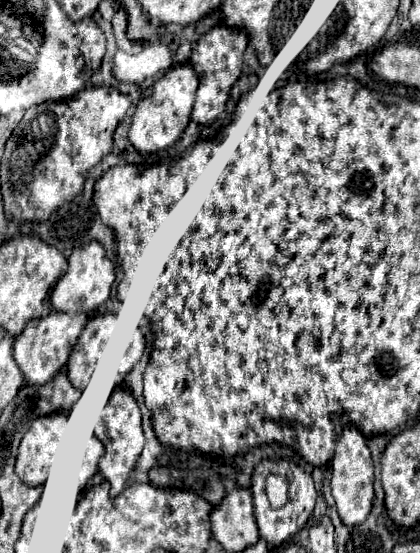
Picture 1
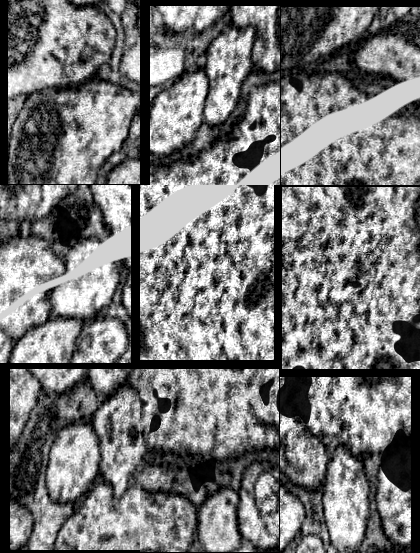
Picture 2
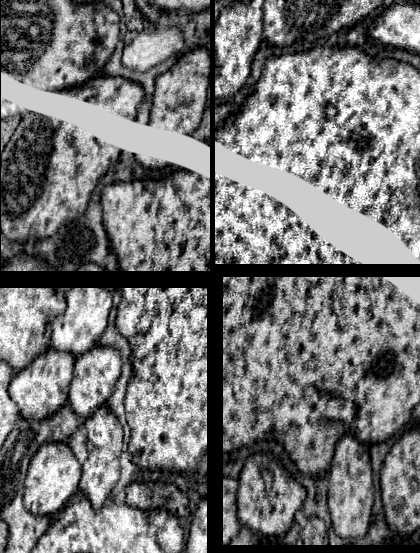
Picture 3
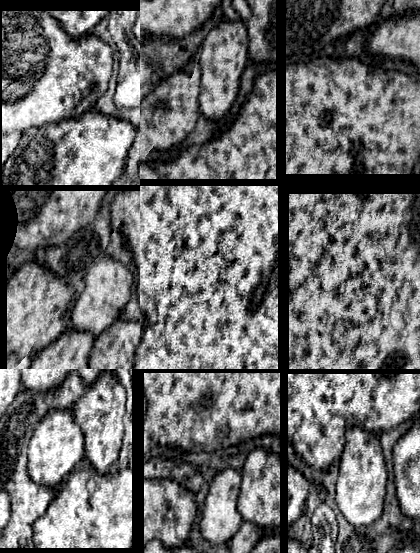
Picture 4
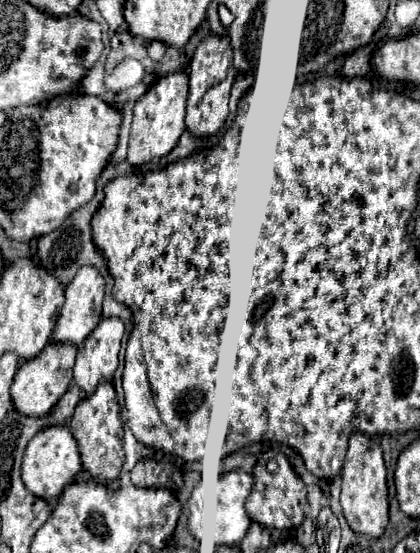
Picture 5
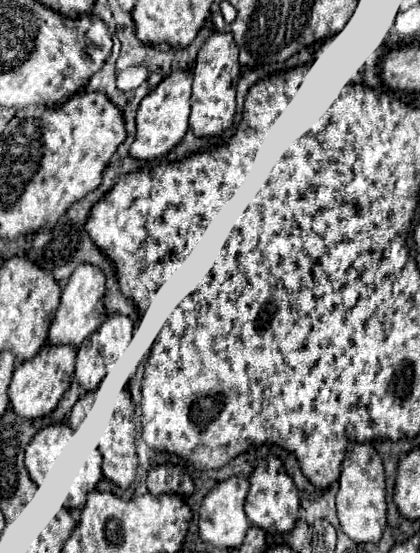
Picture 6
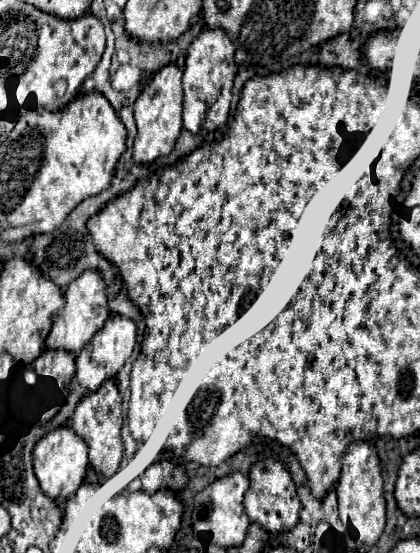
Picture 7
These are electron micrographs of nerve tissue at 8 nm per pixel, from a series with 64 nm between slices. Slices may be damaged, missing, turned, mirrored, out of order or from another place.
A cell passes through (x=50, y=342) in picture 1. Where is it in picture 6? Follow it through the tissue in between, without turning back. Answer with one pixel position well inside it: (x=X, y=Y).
(x=37, y=386)

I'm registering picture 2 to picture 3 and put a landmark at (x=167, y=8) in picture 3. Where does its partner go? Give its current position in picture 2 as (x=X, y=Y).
(x=167, y=32)

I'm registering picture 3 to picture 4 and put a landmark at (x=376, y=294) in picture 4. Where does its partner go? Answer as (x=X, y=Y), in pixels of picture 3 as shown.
(x=370, y=297)

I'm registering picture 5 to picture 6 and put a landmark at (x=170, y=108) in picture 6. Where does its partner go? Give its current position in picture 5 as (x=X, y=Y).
(x=165, y=111)

